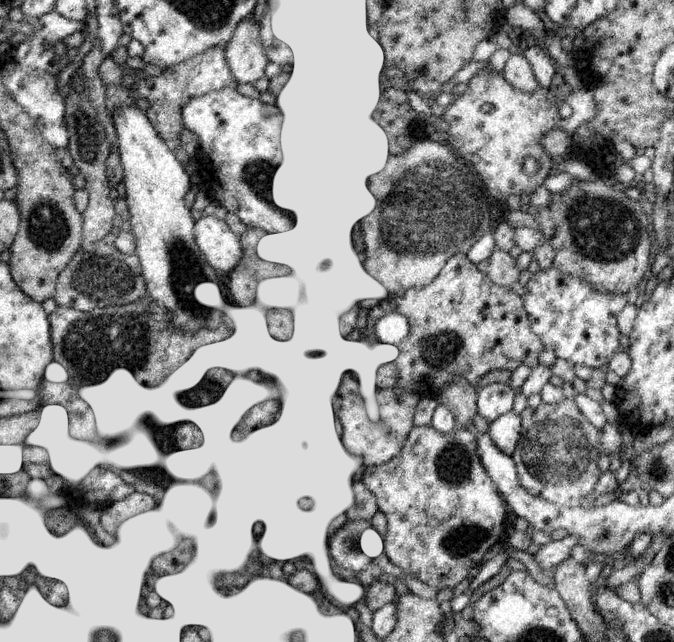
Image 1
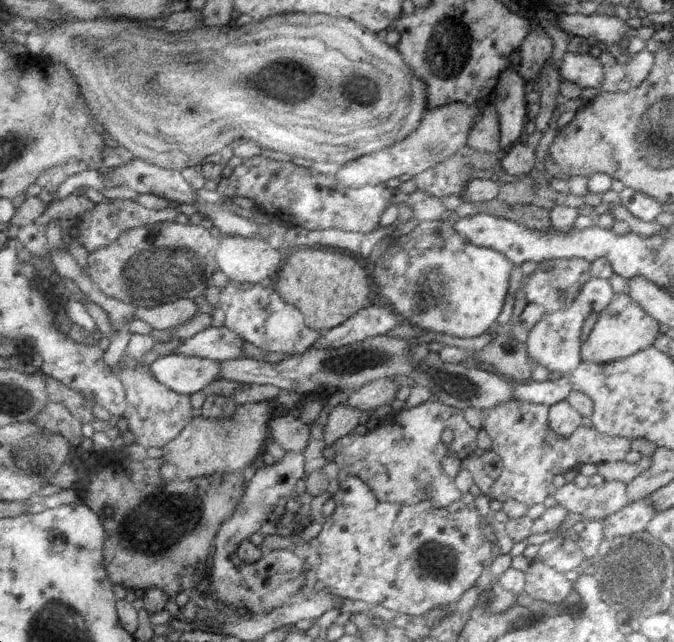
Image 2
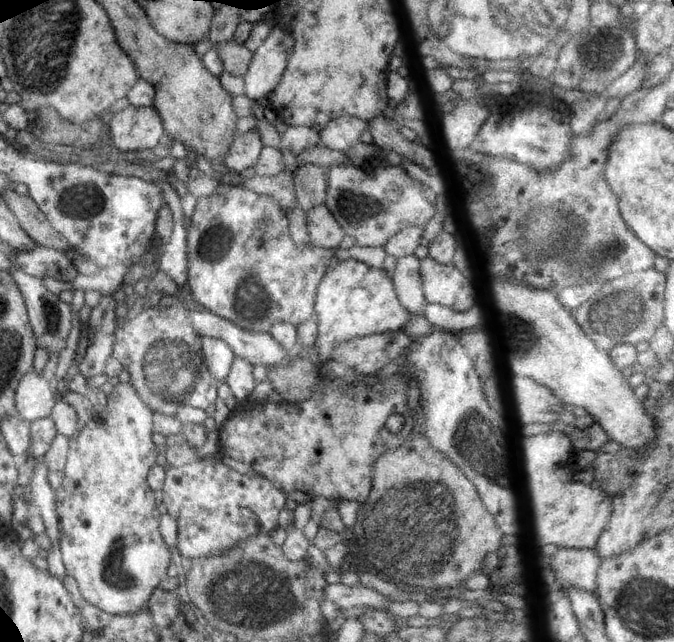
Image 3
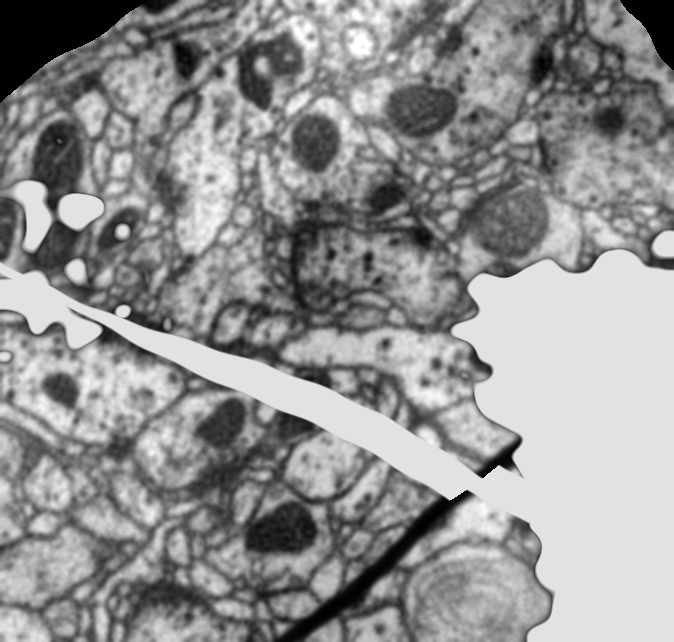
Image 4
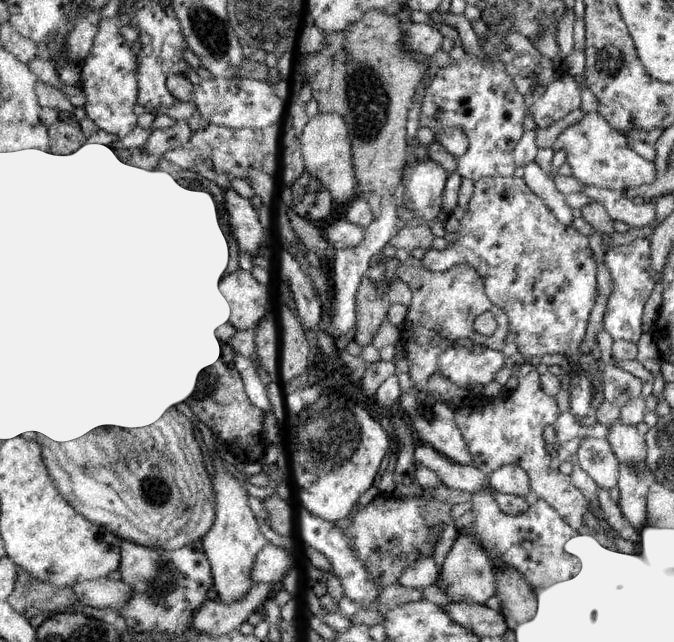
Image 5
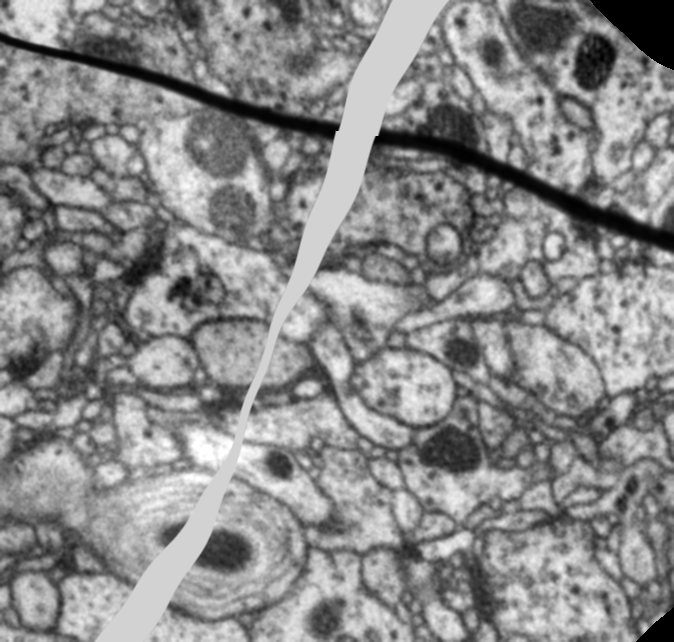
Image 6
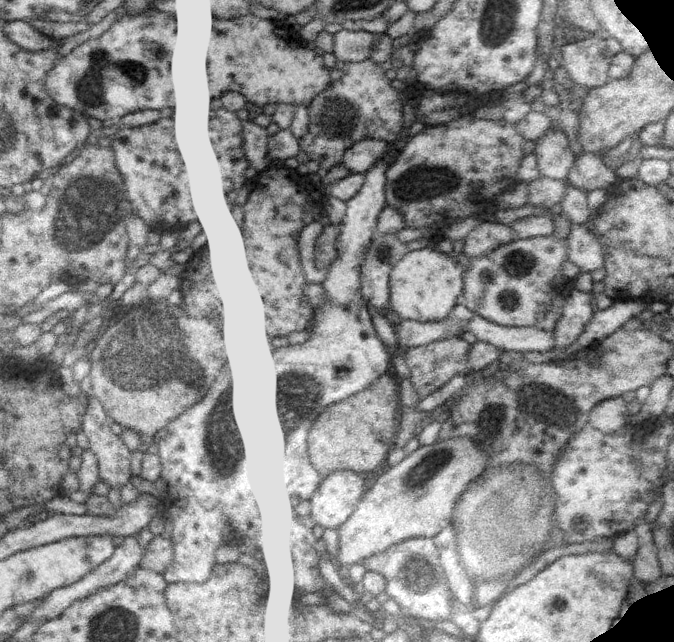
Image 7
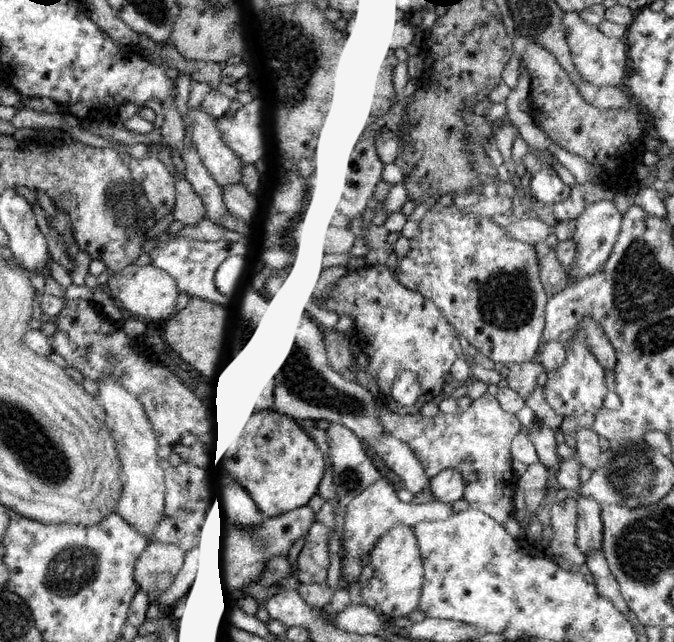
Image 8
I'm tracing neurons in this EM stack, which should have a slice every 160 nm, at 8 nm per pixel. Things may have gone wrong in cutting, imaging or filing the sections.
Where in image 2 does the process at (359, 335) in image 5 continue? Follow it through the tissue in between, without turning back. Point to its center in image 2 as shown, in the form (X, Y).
(375, 395)

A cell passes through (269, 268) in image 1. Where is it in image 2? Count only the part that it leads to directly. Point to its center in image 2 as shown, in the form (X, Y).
(327, 286)

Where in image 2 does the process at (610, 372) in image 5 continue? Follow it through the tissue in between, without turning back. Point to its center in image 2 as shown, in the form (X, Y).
(563, 554)

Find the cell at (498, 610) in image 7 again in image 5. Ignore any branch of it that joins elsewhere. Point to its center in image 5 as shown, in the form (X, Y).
(41, 534)

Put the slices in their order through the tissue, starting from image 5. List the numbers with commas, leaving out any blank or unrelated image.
5, 2, 8, 6, 4, 7, 3, 1

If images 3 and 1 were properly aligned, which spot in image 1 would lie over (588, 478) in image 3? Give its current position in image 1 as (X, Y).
(208, 147)

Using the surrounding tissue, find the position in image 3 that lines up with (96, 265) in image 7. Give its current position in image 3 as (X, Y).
(321, 592)

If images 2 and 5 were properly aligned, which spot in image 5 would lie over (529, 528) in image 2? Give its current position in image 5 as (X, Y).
(584, 383)

